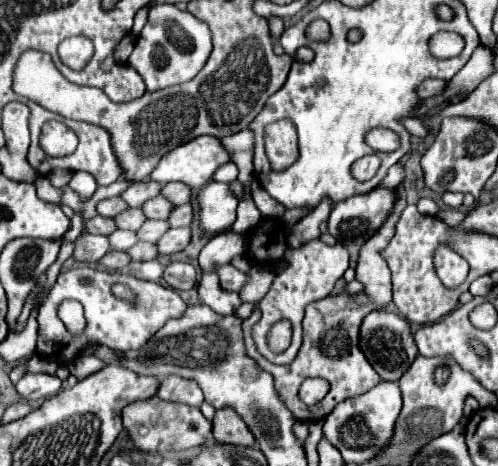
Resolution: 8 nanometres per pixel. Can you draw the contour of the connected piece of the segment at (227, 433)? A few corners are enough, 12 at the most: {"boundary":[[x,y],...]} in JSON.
{"boundary":[[232,409],[216,411],[216,443],[254,447],[254,435]]}

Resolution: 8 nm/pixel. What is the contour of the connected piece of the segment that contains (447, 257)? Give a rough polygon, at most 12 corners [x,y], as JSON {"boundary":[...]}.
{"boundary":[[442,245],[436,251],[440,281],[458,287],[468,275],[468,263]]}

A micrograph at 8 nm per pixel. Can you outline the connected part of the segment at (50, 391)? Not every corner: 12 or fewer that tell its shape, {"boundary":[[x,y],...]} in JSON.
{"boundary":[[32,373],[16,383],[28,401],[44,401],[60,391],[54,375]]}

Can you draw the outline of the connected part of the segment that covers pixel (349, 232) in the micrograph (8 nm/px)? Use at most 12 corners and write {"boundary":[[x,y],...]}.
{"boundary":[[376,187],[332,207],[328,233],[364,245],[386,223],[394,189]]}

